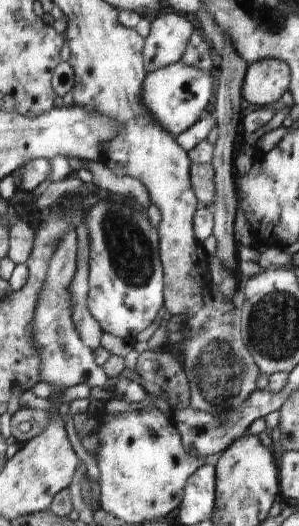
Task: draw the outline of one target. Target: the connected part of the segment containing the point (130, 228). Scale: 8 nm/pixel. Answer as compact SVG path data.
M110 192L106 197L101 197L99 201L92 209L90 209L90 214L87 217L88 226L88 237L89 237L89 270L88 270L88 281L89 281L89 292L87 293L87 306L92 317L98 321L103 333L110 333L110 335L115 335L124 339L124 341L129 342L130 339L136 339L136 335L140 331L144 331L158 315L160 307L164 303L164 276L163 276L163 265L159 256L159 233L157 229L150 225L150 220L147 218L147 208L141 207L140 203L137 203L133 199L124 197L119 193Z

